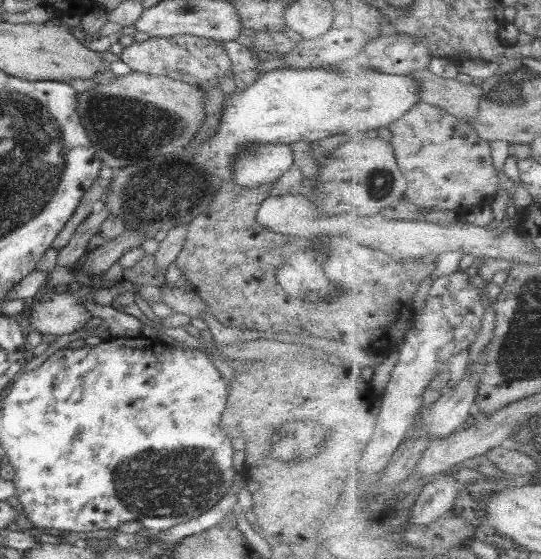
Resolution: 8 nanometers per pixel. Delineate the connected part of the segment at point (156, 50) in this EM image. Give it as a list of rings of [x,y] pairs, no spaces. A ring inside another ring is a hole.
[[[192,34],[173,35],[167,38],[150,37],[142,42],[134,40],[130,45],[122,48],[122,53],[120,53],[119,57],[120,61],[126,64],[132,72],[169,77],[174,81],[181,81],[197,87],[198,85],[199,87],[213,87],[216,85],[220,88],[222,79],[228,77],[228,72],[231,72],[231,63],[227,53],[218,41],[196,37]]]

